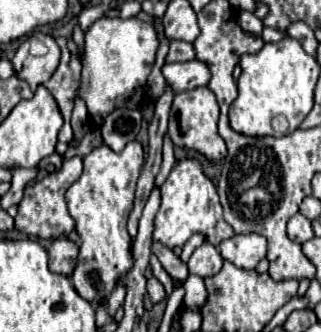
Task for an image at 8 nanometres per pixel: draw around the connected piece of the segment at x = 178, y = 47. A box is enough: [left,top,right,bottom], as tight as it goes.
[166,40,196,64]

